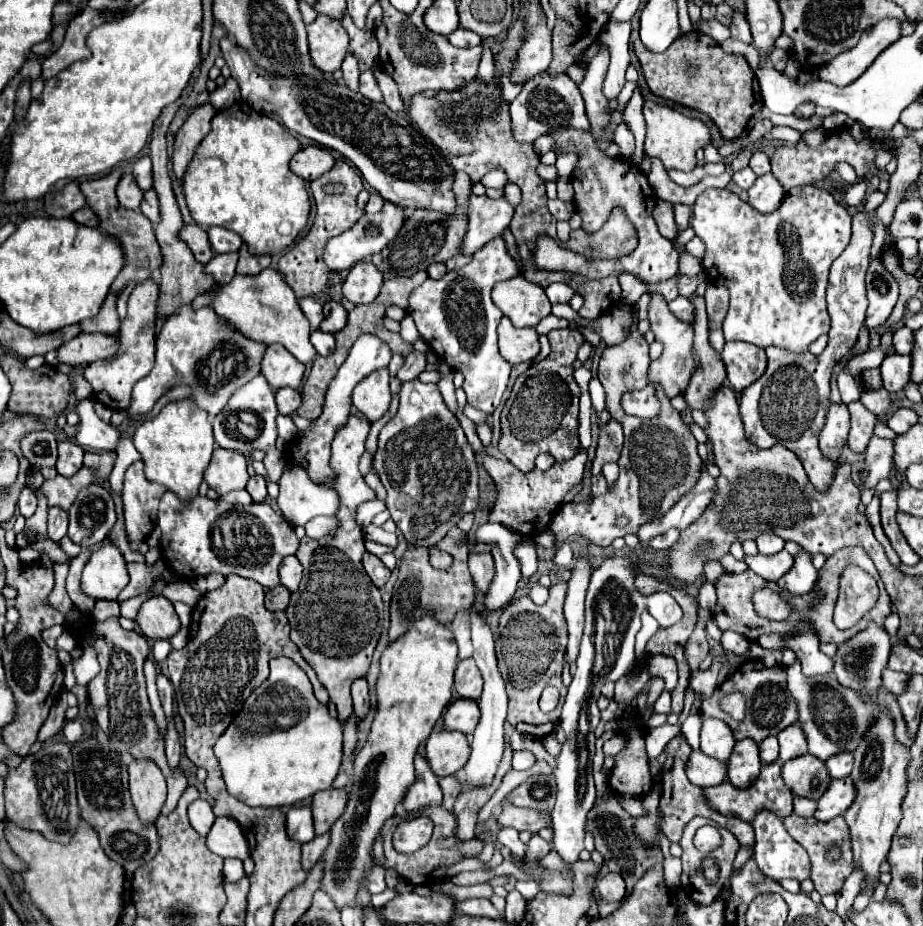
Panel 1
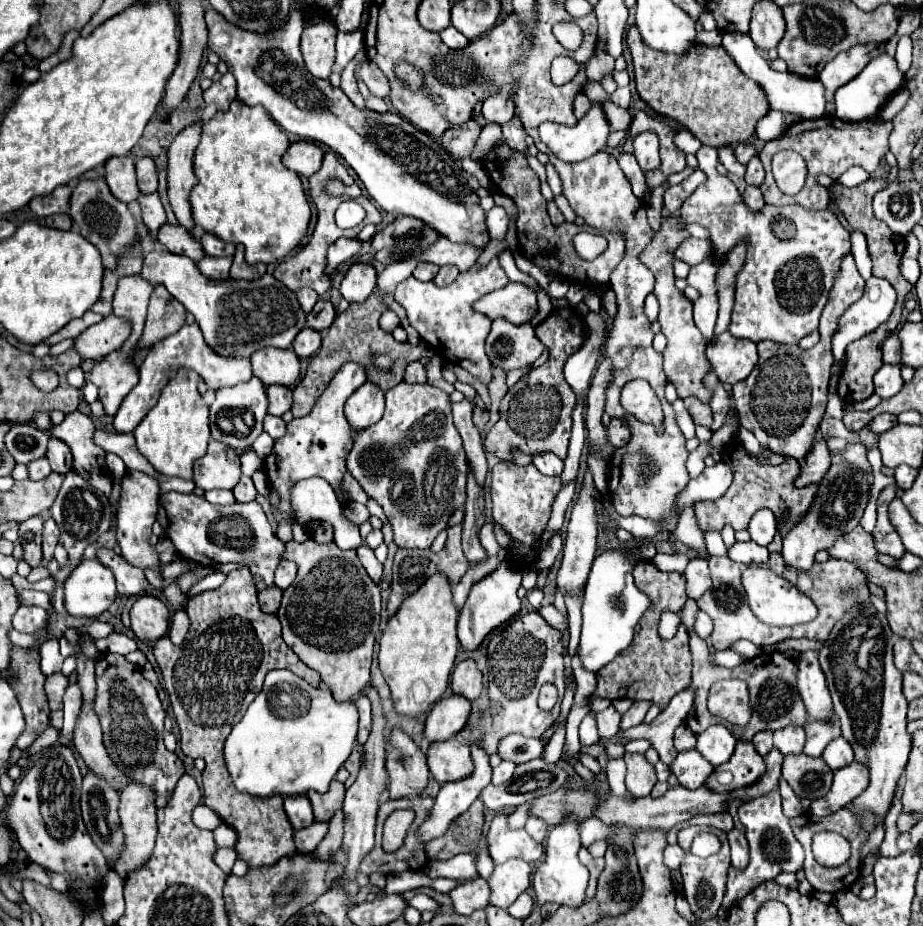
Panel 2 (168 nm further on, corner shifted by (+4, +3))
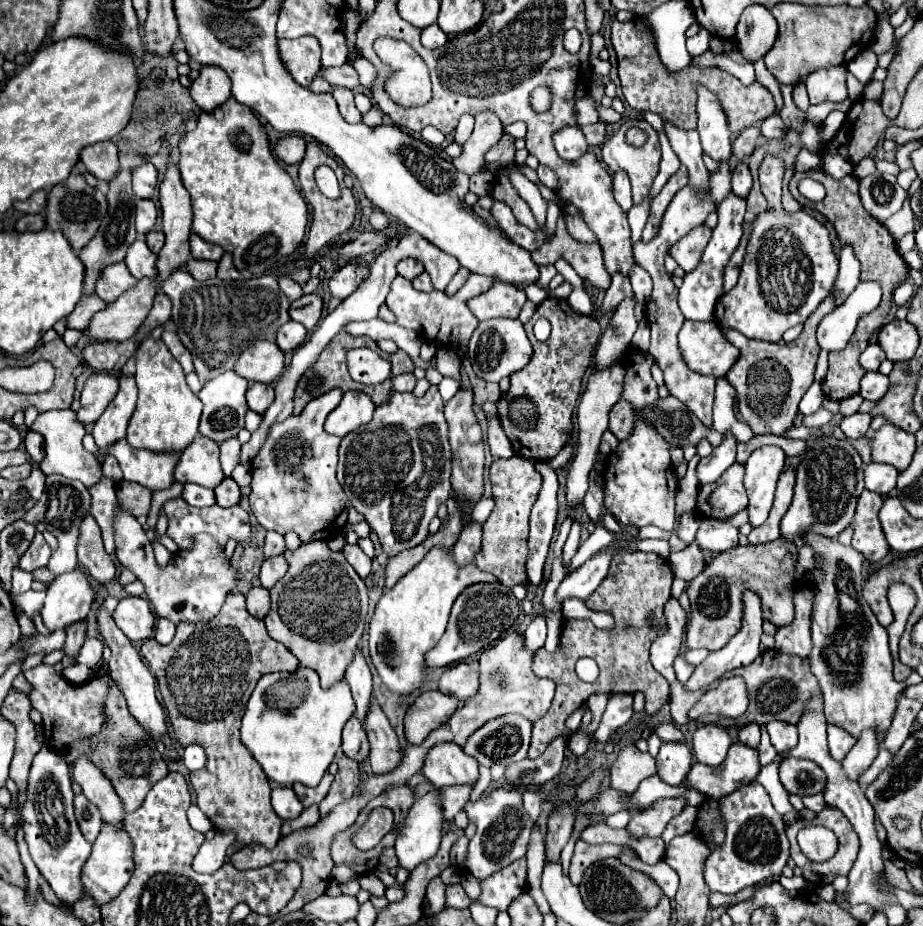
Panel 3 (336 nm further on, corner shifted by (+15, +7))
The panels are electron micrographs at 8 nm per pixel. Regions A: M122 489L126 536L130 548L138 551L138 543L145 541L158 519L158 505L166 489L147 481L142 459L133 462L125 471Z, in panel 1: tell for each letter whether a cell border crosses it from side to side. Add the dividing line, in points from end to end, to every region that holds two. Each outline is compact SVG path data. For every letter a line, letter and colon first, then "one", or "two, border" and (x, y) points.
A: one

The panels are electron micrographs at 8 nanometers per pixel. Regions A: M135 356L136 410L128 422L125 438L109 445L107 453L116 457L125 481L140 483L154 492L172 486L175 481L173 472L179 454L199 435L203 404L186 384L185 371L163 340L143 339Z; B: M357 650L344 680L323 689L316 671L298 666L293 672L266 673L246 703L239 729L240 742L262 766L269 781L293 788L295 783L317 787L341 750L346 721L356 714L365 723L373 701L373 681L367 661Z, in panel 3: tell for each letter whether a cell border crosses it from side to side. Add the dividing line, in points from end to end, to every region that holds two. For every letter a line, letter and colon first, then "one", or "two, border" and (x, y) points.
A: two, border (125, 438), (130, 445), (137, 449), (151, 450), (154, 453), (178, 454)
B: two, border (344, 679), (354, 702), (355, 713)

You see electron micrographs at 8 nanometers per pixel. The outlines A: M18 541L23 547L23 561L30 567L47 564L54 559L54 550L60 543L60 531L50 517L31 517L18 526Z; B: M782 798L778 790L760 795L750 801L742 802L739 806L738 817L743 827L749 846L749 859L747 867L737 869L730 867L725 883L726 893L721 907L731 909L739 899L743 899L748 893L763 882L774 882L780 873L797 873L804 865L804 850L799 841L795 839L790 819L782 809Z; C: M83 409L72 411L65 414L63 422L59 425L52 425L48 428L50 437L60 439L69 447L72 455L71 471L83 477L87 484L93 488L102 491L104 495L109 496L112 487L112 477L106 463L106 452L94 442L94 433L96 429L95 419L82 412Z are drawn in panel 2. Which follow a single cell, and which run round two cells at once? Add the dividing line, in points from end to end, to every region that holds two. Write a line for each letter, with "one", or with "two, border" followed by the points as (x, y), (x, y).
A: two, border (45, 519), (41, 531), (43, 562)
B: one
C: one

